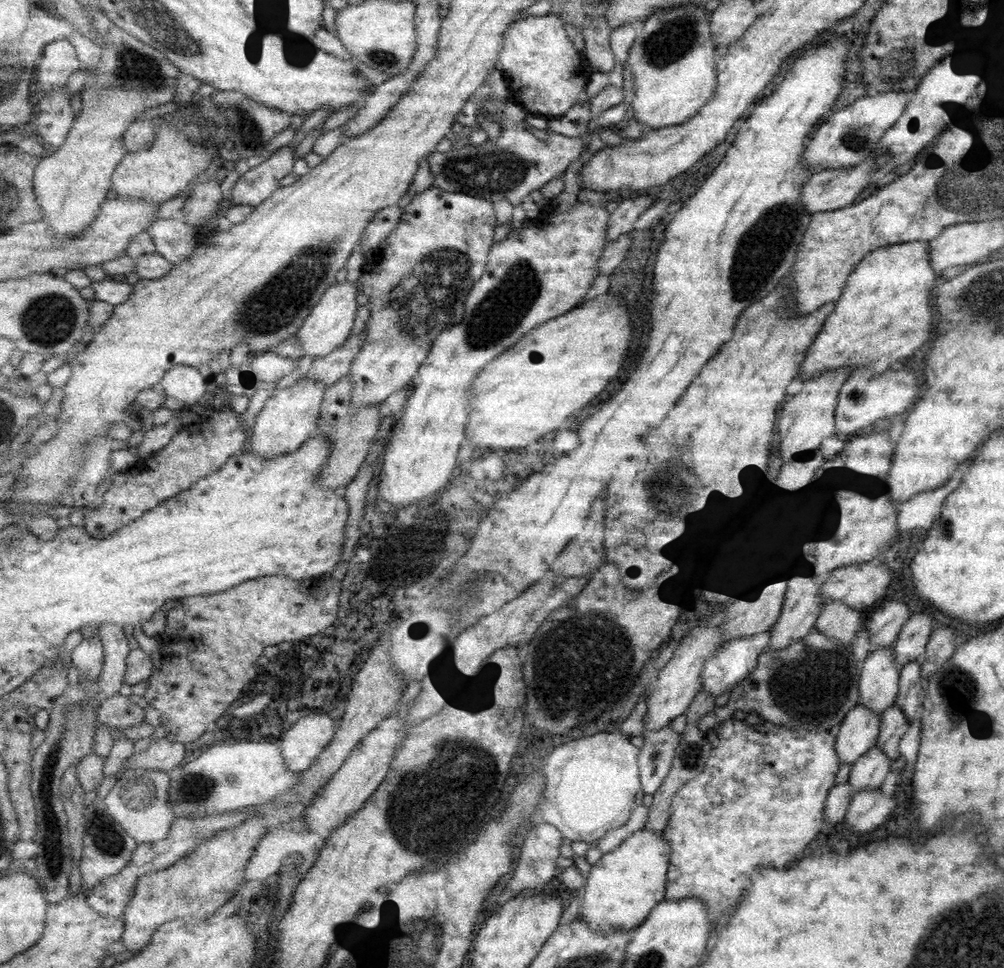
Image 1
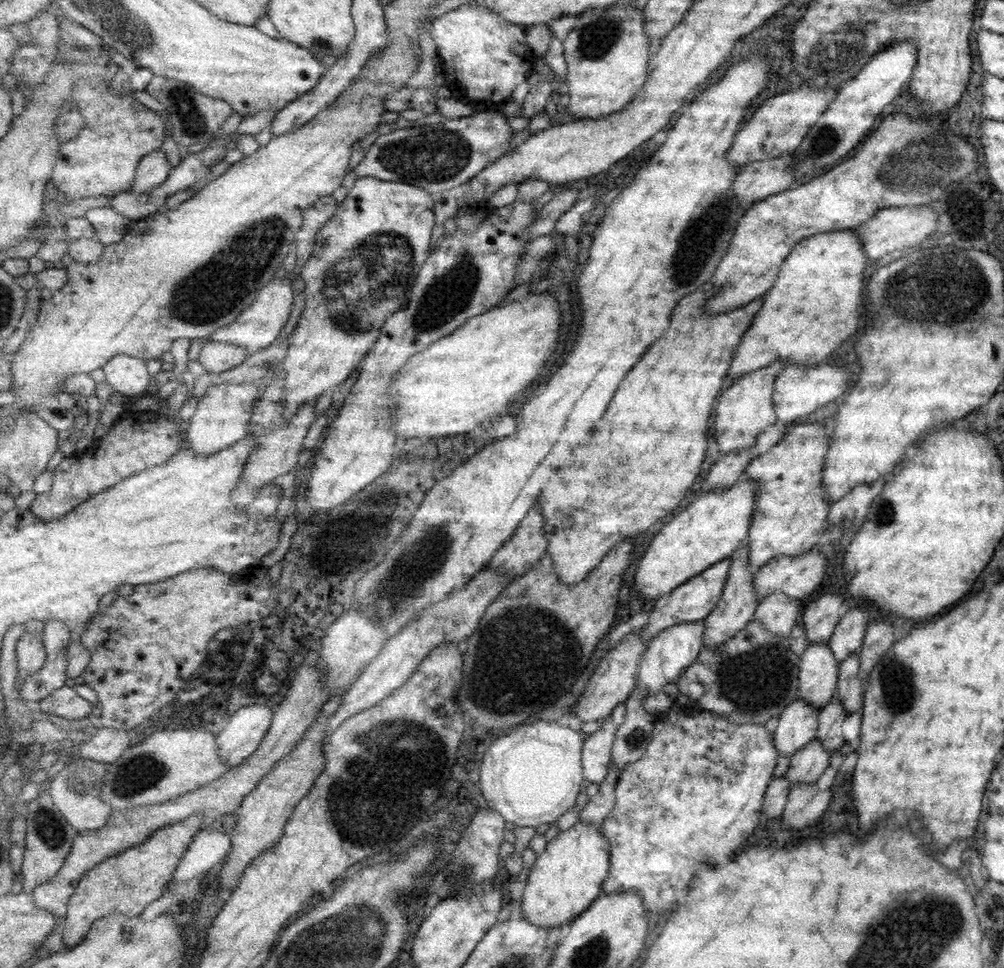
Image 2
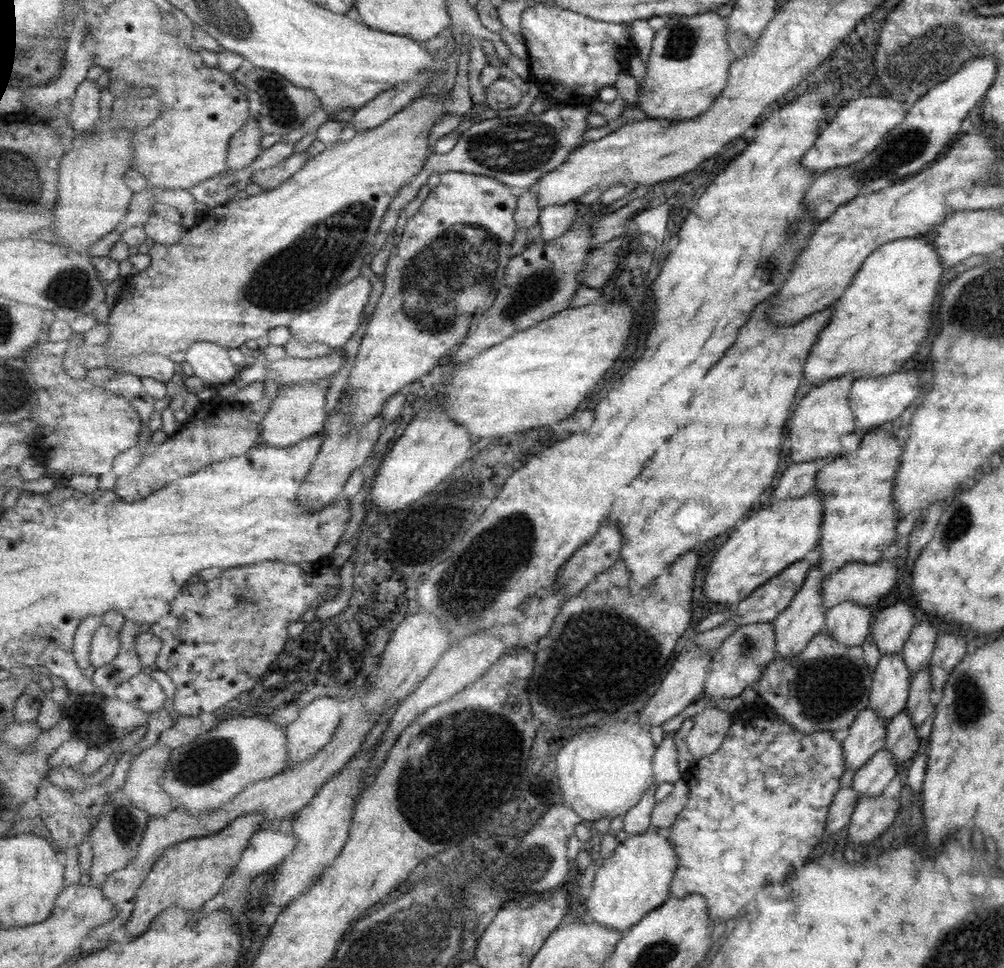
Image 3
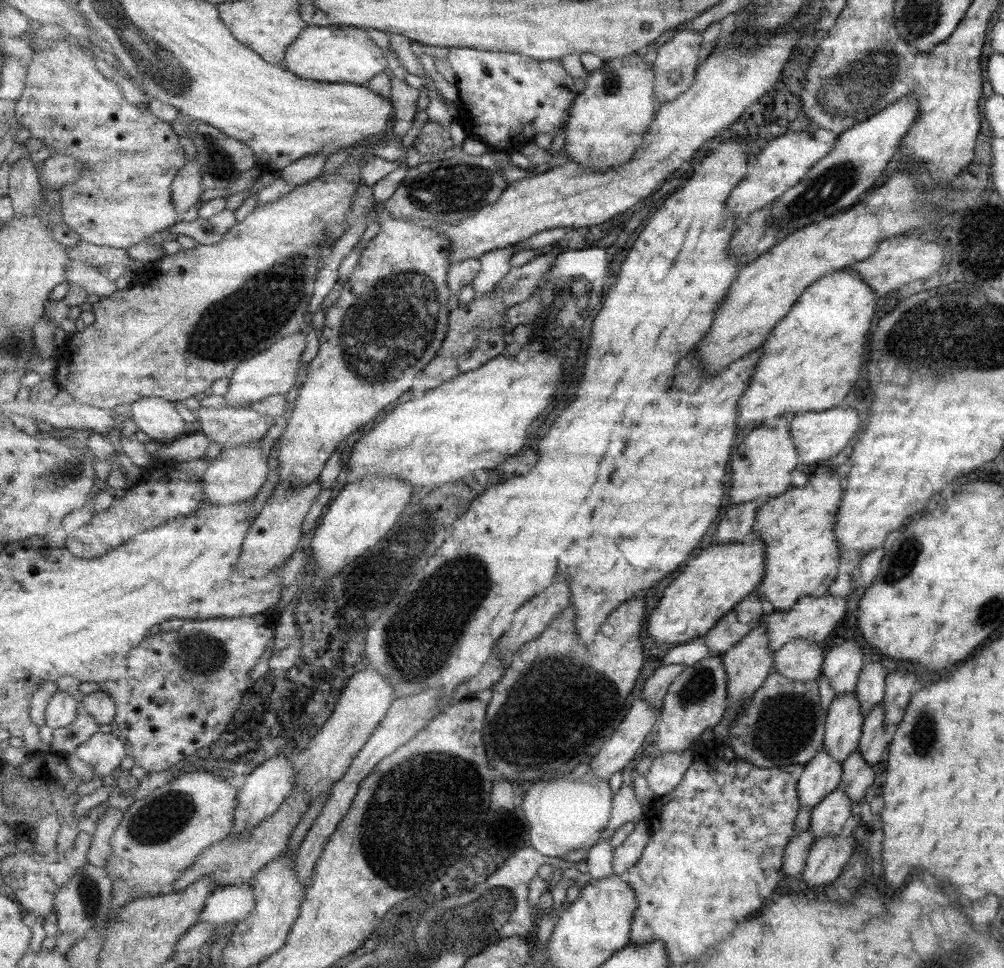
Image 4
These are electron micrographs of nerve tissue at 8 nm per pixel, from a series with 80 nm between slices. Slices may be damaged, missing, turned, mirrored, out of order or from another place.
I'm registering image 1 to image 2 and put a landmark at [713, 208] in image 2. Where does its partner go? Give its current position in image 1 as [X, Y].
[771, 224]

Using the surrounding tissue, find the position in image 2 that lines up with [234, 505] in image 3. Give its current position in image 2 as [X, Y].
[154, 519]

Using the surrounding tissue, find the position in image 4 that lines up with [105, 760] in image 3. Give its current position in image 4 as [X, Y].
[67, 818]

